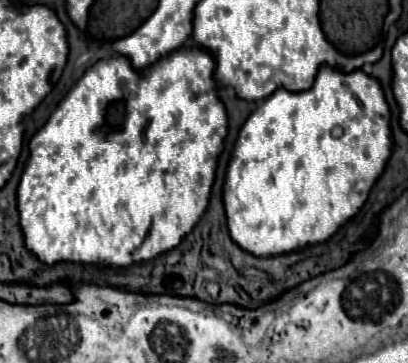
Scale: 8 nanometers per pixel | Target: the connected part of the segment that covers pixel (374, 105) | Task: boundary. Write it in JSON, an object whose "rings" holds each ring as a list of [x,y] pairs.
{"rings":[[[322,66],[312,88],[290,92],[278,88],[244,122],[226,170],[224,206],[232,240],[254,256],[292,252],[330,238],[366,202],[392,150],[390,108],[380,82],[364,70],[342,72]]]}

